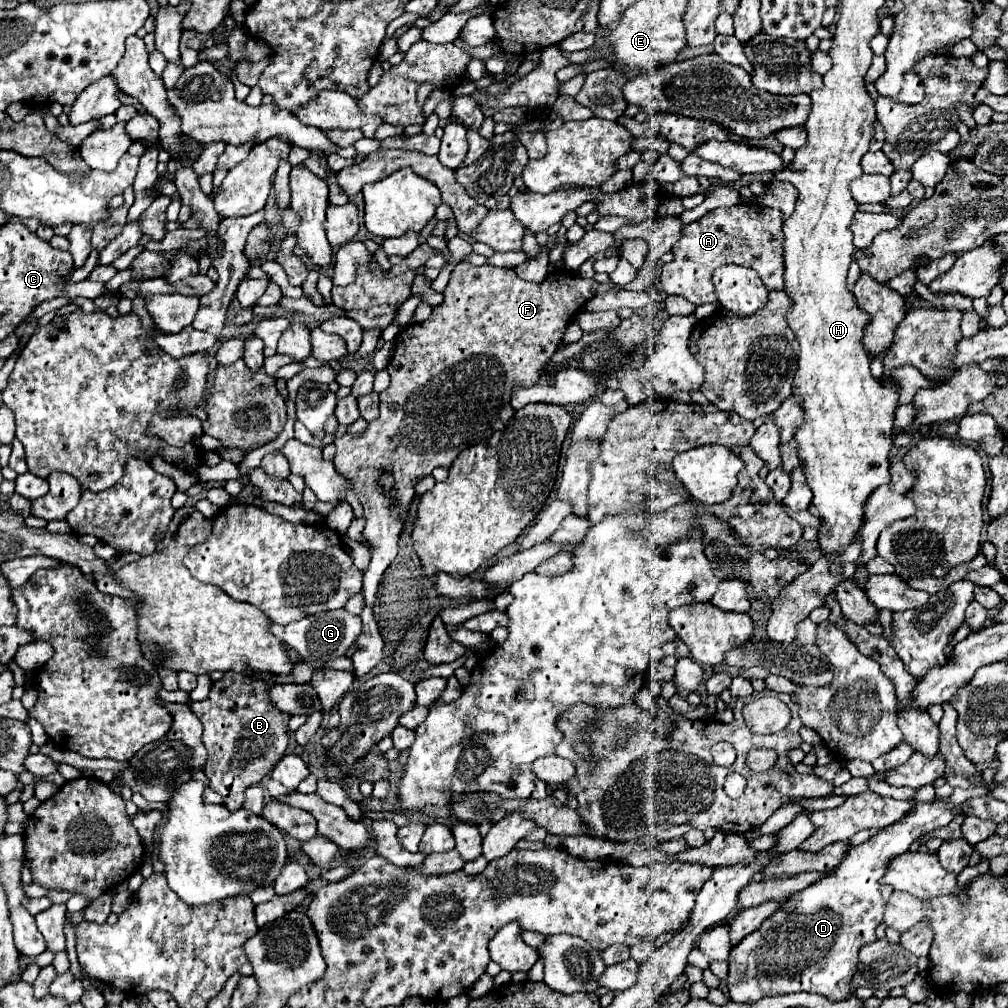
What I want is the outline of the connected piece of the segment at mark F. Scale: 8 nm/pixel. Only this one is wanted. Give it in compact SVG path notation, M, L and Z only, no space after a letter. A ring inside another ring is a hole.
M458 263L444 289L444 303L432 309L430 319L408 325L396 335L396 351L388 365L392 381L390 387L380 393L378 419L368 423L362 435L354 437L346 433L334 441L334 467L340 471L340 475L354 483L355 493L364 507L366 527L362 537L370 545L370 565L364 571L362 595L368 607L376 605L376 591L382 575L396 559L398 537L403 530L408 507L416 495L416 481L420 477L432 475L432 469L436 467L448 469L460 451L488 439L494 431L508 423L508 419L514 415L514 409L510 407L512 383L532 383L532 379L540 377L542 365L558 347L568 321L580 313L584 303L602 291L610 291L610 285L596 283L594 279L582 279L568 269L550 273L542 283L528 283L520 279L510 267L474 267L470 263ZM380 467L388 467L394 473L395 484L392 489L396 490L396 495L386 495L380 489Z

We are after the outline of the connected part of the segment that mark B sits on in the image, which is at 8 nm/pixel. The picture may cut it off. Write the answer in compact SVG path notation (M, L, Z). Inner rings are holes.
M230 671L220 681L216 681L212 685L210 695L204 701L190 705L192 713L204 725L202 741L208 749L208 763L204 767L204 773L210 781L210 787L216 793L222 795L224 805L230 811L238 811L238 809L244 807L244 791L250 785L260 783L268 775L268 767L274 767L284 757L284 751L288 747L288 719L290 719L290 715L284 715L282 711L276 711L272 707L272 703L268 703L268 697L264 695L264 691L268 691L270 685L272 683L250 679L250 673Z

